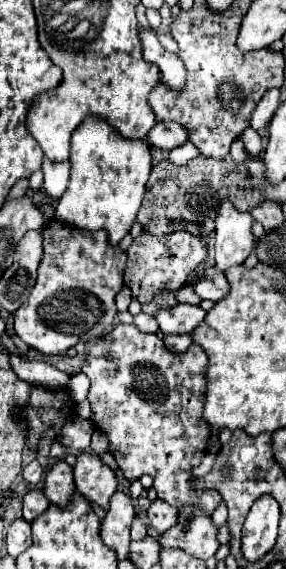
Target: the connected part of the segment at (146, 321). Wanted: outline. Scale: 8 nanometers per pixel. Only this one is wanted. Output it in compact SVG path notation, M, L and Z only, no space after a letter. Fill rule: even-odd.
M140 313L134 317L134 325L144 331L144 333L158 333L158 321L152 317L152 315L146 315L146 313Z

